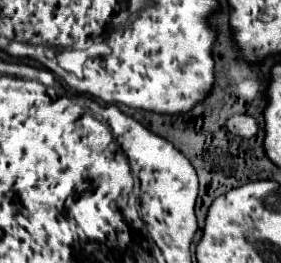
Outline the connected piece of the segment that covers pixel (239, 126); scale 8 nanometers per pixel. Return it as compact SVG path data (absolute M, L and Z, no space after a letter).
M233 115L225 121L225 127L229 133L239 137L253 137L257 133L257 121L249 115Z

